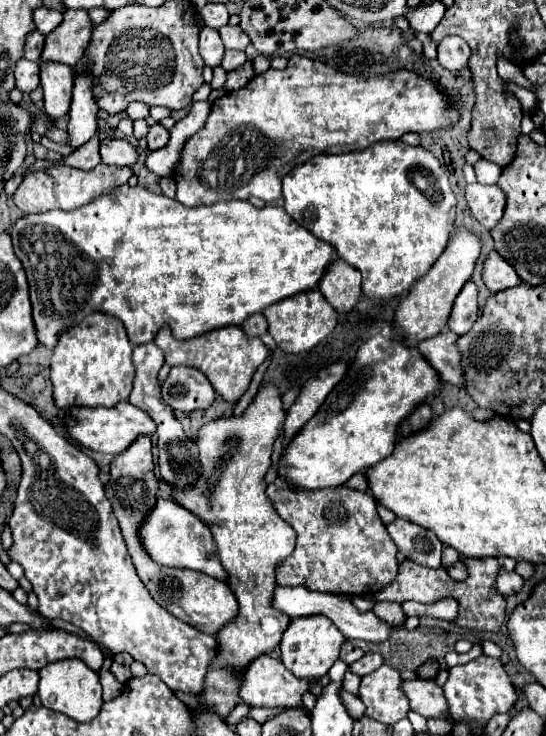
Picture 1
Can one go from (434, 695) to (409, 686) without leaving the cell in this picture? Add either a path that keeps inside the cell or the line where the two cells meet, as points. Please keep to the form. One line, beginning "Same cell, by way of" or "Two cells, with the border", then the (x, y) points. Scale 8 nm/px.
Same cell, by way of (435, 701)

